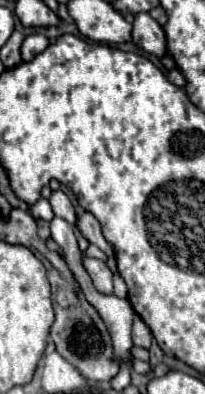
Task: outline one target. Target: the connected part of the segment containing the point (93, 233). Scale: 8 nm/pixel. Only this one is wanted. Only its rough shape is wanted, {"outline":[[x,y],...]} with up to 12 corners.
{"outline":[[91,213],[77,219],[77,227],[105,255],[115,255],[103,237],[101,223]]}

